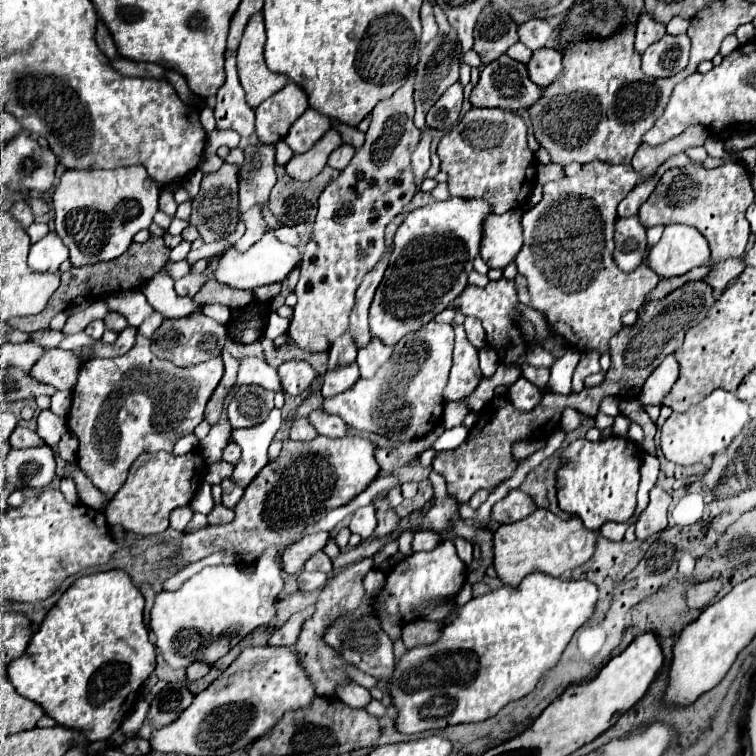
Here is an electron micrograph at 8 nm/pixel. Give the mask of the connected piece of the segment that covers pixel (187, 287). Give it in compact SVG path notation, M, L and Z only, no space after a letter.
M186 274L184 278L180 278L176 282L176 294L178 296L194 296L204 284L204 274L202 276L194 276L194 274Z

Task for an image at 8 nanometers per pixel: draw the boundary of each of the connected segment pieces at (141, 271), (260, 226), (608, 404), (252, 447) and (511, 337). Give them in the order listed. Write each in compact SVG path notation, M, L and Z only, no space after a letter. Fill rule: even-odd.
M150 238L144 244L132 244L132 248L128 248L128 252L124 252L124 256L112 260L112 262L96 262L94 266L82 266L82 268L70 268L68 272L64 272L60 276L60 288L52 294L52 300L48 302L48 306L44 308L44 312L36 314L36 316L24 316L24 318L12 318L8 324L16 330L22 332L38 332L38 330L48 330L50 320L58 314L68 310L76 298L86 298L88 302L94 300L102 300L106 296L112 296L116 292L122 290L134 290L140 288L142 284L146 284L166 262L170 256L170 248L164 246L162 238Z
M258 206L250 208L242 218L246 220L246 234L234 244L238 252L246 252L256 240L260 240L260 236L264 234L264 230L270 230L270 228L266 226L266 222L264 222Z
M608 396L600 402L600 412L608 414L608 416L618 416L620 414L620 408L618 408L618 398L614 396Z
M272 414L262 424L232 432L232 440L242 448L242 460L240 464L236 464L232 478L238 480L242 486L248 486L254 480L254 476L268 464L268 446L278 428L280 418L274 418Z
M496 280L490 282L486 288L478 288L478 286L466 286L466 290L452 302L454 308L462 310L466 316L476 316L482 320L484 330L486 330L486 340L488 344L498 350L500 362L504 364L520 364L522 366L522 376L532 382L536 388L544 390L548 384L548 376L550 370L548 368L532 368L526 364L526 342L522 340L520 330L516 330L516 324L510 320L508 312L514 310L518 298L516 298L516 286L512 280Z

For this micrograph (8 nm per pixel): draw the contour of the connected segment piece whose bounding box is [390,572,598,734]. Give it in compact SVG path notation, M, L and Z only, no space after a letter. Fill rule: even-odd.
M532 572L518 588L502 586L458 606L454 620L444 628L444 634L436 644L412 648L396 662L390 678L390 696L398 708L396 728L404 734L418 734L424 730L446 728L446 724L482 722L492 718L508 702L528 696L540 678L560 662L572 634L590 620L596 610L596 600L596 584L588 580L564 580L544 572Z

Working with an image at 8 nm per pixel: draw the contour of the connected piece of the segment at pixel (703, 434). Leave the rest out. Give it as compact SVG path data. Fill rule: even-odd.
M714 390L704 402L688 408L686 412L672 412L672 416L662 426L660 448L666 460L680 466L692 466L706 456L714 456L726 450L750 420L748 404L744 400L726 390Z

